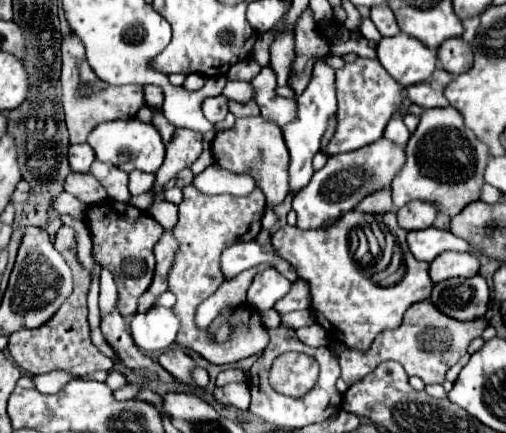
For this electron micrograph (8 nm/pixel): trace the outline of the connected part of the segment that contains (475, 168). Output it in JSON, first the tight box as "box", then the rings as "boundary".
{"box":[392,107,490,215],"boundary":[[[454,107],[426,109],[406,145],[406,163],[392,181],[394,207],[400,209],[412,199],[422,199],[432,201],[440,213],[458,215],[468,203],[480,199],[488,159],[490,147],[466,127]]]}

